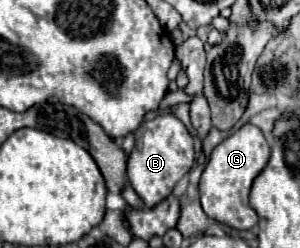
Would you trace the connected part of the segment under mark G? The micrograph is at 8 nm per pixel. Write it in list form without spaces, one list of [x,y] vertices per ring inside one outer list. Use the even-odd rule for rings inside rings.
[[[252,123],[242,125],[222,143],[218,143],[200,179],[200,197],[204,213],[210,219],[216,219],[218,223],[224,223],[232,229],[244,229],[244,231],[254,229],[258,223],[258,215],[248,205],[248,193],[256,175],[266,167],[268,157],[270,157],[270,145],[266,143],[262,131]]]

